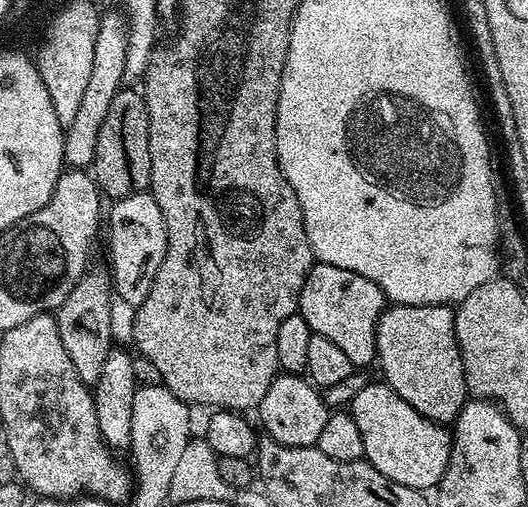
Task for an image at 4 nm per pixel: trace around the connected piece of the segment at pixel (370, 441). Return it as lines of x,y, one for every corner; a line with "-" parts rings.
383,382
365,383
362,390
353,398
350,411
354,422
358,424
358,431
362,434
364,459
375,466
386,478
398,482
402,486
410,486
421,490
432,490
439,485
445,470
448,468
448,459
452,453
453,433
443,424
436,424
427,420
418,410
414,410
400,395

